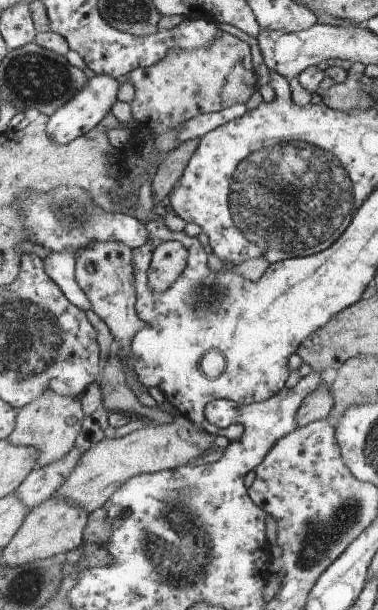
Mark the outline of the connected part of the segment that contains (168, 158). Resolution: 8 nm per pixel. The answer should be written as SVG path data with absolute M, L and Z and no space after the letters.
M198 138L188 140L165 155L153 177L152 195L154 205L160 203L166 195L171 193L172 187L181 179L186 164L196 151L198 144Z

